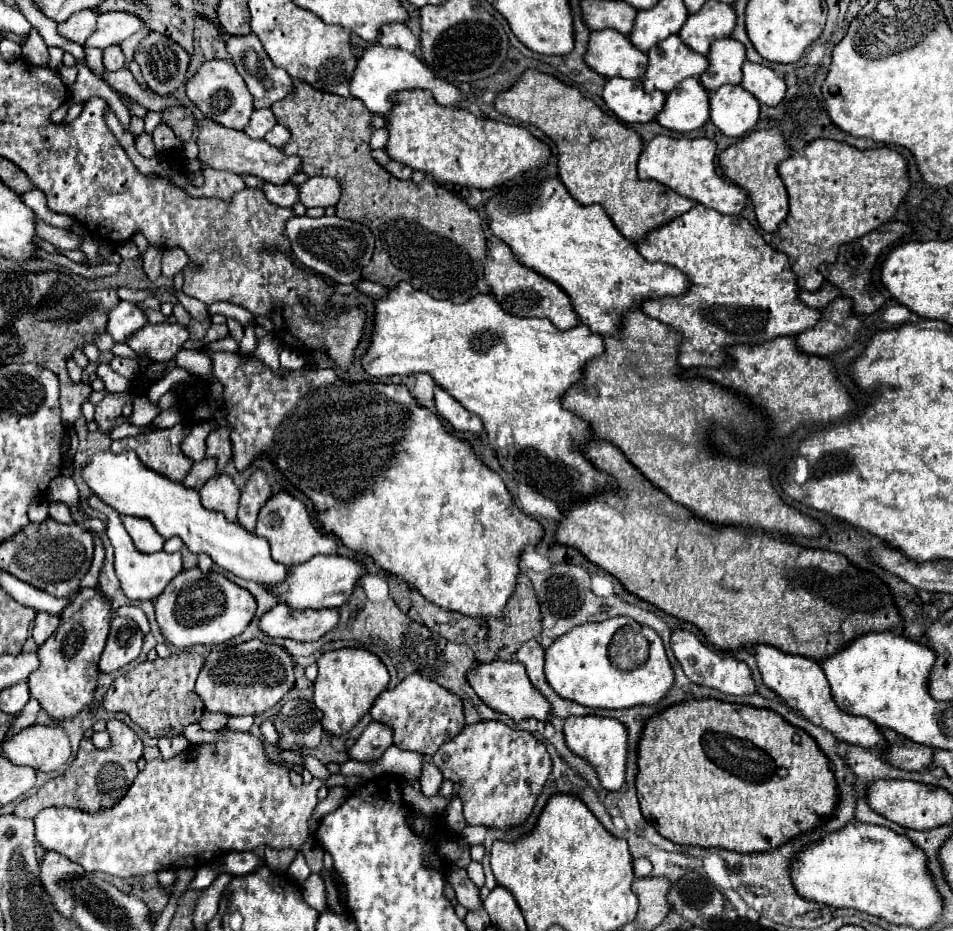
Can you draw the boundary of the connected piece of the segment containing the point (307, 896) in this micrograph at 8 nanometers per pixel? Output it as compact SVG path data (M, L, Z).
M310 874L306 882L302 884L302 894L308 906L312 906L318 912L326 912L328 908L328 896L326 896L326 886L324 880L318 874Z

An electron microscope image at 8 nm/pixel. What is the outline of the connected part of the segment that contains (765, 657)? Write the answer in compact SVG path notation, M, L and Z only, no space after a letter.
M760 644L756 646L756 658L758 658L758 668L762 674L762 680L768 688L772 688L778 696L782 696L794 710L798 710L802 716L806 716L812 724L832 732L840 742L846 744L860 744L862 748L874 750L876 754L884 752L884 736L878 730L872 720L864 716L852 716L844 710L840 710L832 698L828 678L820 666L820 662L806 658L806 656L794 656L794 654L784 654L774 646Z

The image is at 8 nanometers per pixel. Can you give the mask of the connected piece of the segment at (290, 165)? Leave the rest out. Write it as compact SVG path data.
M212 120L200 122L200 136L198 136L198 158L206 162L210 168L216 170L228 170L240 176L258 176L272 184L286 184L296 172L300 172L302 160L298 156L286 156L280 148L270 146L266 140L252 140L242 130L230 130L226 126L220 126Z

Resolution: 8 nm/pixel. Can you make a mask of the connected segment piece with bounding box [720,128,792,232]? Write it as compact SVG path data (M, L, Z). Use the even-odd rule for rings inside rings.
M776 128L770 130L760 130L744 136L730 148L726 148L720 154L720 168L724 176L728 176L732 182L748 190L750 200L754 202L756 218L762 230L766 232L776 232L778 224L786 218L788 214L788 200L786 200L786 188L784 182L780 180L778 174L778 164L792 154L792 148L788 146L784 134Z

